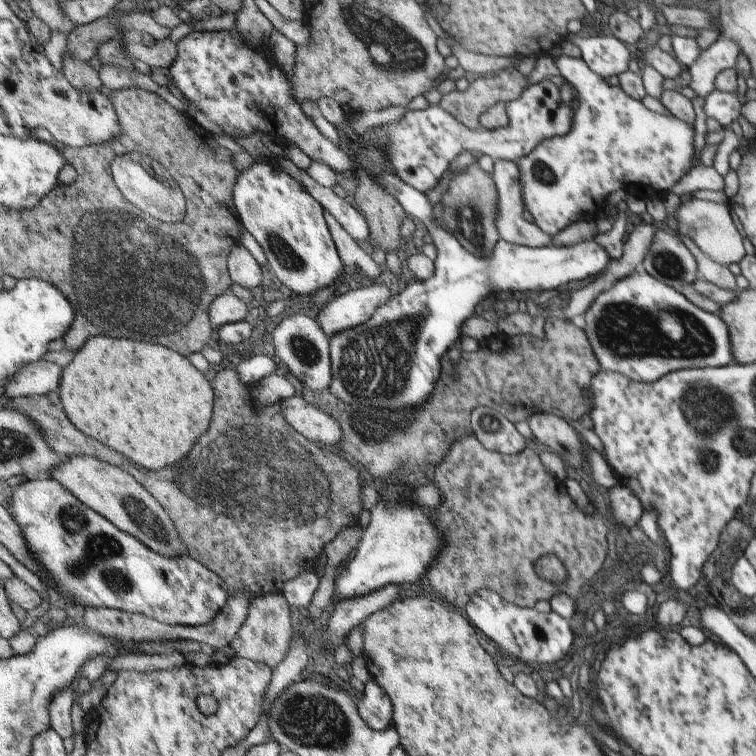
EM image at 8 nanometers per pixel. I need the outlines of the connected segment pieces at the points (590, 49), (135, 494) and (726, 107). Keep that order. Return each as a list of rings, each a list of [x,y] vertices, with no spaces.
[[[569,32],[567,42],[578,47],[586,65],[599,76],[608,79],[629,71],[630,50],[616,37],[581,38]]]
[[[77,455],[65,458],[63,464],[52,471],[52,477],[64,484],[66,489],[76,494],[90,508],[108,517],[123,532],[142,540],[142,544],[151,552],[164,557],[182,557],[185,554],[190,556],[190,548],[181,539],[172,516],[132,473],[102,461],[97,456]]]
[[[713,89],[705,97],[703,114],[706,118],[716,119],[723,127],[726,127],[730,126],[733,120],[738,119],[741,106],[738,92],[726,93]]]

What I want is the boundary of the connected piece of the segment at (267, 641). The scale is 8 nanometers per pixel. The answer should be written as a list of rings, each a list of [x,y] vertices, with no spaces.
[[[282,593],[264,595],[251,608],[251,615],[242,624],[237,636],[231,641],[230,647],[237,656],[246,657],[252,661],[262,662],[270,669],[274,669],[282,660],[286,659],[287,646],[294,636],[294,616],[290,614],[290,604]]]

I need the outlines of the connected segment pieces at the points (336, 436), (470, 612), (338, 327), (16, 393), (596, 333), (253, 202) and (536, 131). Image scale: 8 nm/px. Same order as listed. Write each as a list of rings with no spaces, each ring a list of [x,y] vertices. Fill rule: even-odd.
[[[294,396],[280,402],[286,420],[308,440],[334,446],[340,445],[343,432],[334,416],[310,405],[303,397]]]
[[[479,589],[474,592],[465,609],[469,620],[504,653],[530,666],[538,667],[541,664],[558,662],[572,648],[574,636],[571,627],[565,619],[553,611],[540,613],[534,607],[511,604],[489,589]]]
[[[376,280],[372,286],[337,295],[320,308],[318,321],[321,322],[321,328],[332,337],[342,330],[364,325],[392,296],[390,288]]]
[[[43,360],[25,367],[14,383],[7,385],[7,399],[40,397],[61,390],[65,368]]]
[[[634,272],[599,294],[586,314],[584,330],[602,371],[622,373],[634,381],[652,383],[673,371],[735,362],[724,320],[700,310],[680,291],[646,272]]]
[[[255,162],[247,170],[238,174],[237,180],[230,186],[232,189],[233,209],[236,217],[241,218],[244,228],[264,252],[267,267],[282,285],[296,292],[297,299],[302,294],[310,294],[322,286],[332,284],[342,273],[340,254],[332,242],[332,231],[324,222],[322,206],[304,186],[286,170],[280,170],[274,162]]]
[[[548,77],[527,87],[514,103],[507,105],[507,108],[508,124],[494,131],[468,129],[440,105],[430,104],[426,110],[407,109],[404,117],[398,122],[366,131],[361,135],[361,144],[362,147],[376,145],[387,154],[386,159],[389,162],[391,155],[391,166],[396,175],[426,194],[440,182],[450,163],[462,152],[470,152],[475,156],[488,155],[493,160],[518,163],[532,153],[542,140],[566,135],[571,130],[572,108],[560,102],[560,90]]]

